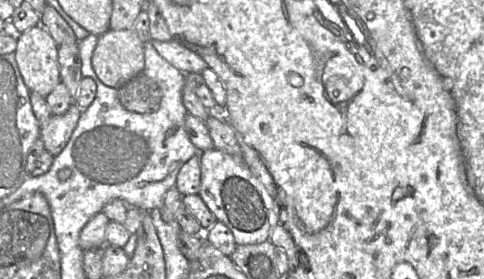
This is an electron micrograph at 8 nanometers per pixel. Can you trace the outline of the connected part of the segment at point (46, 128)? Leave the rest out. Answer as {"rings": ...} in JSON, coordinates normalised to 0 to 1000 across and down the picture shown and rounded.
{"rings":[[[153,366],[136,405],[107,412],[101,434],[85,455],[83,491],[93,534],[112,563],[120,559],[140,516],[163,434],[169,391]]]}

